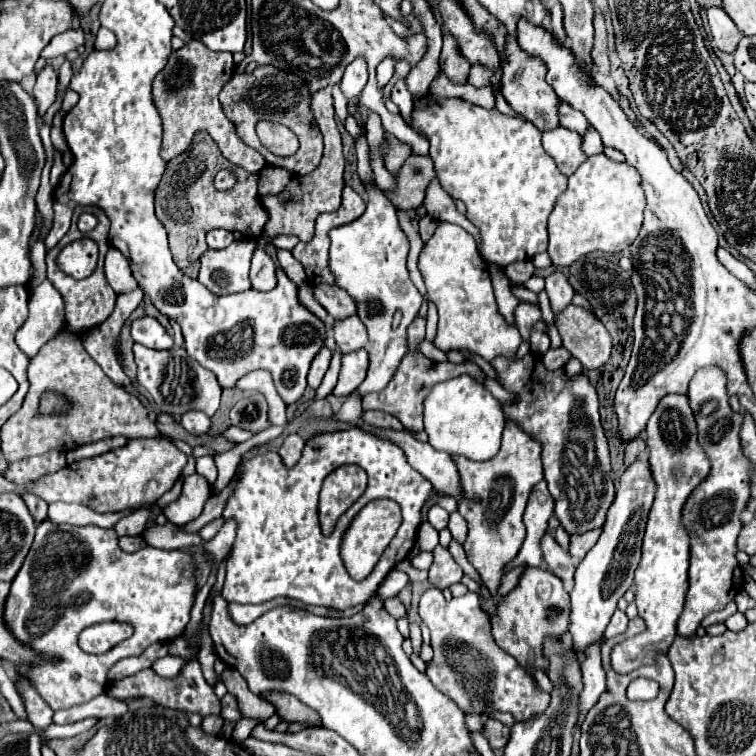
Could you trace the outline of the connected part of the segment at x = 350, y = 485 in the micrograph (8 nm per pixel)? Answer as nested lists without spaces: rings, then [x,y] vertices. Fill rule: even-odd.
[[[341,465],[325,477],[319,495],[319,521],[325,536],[333,532],[333,525],[341,513],[351,507],[367,487],[367,475],[361,467]]]

